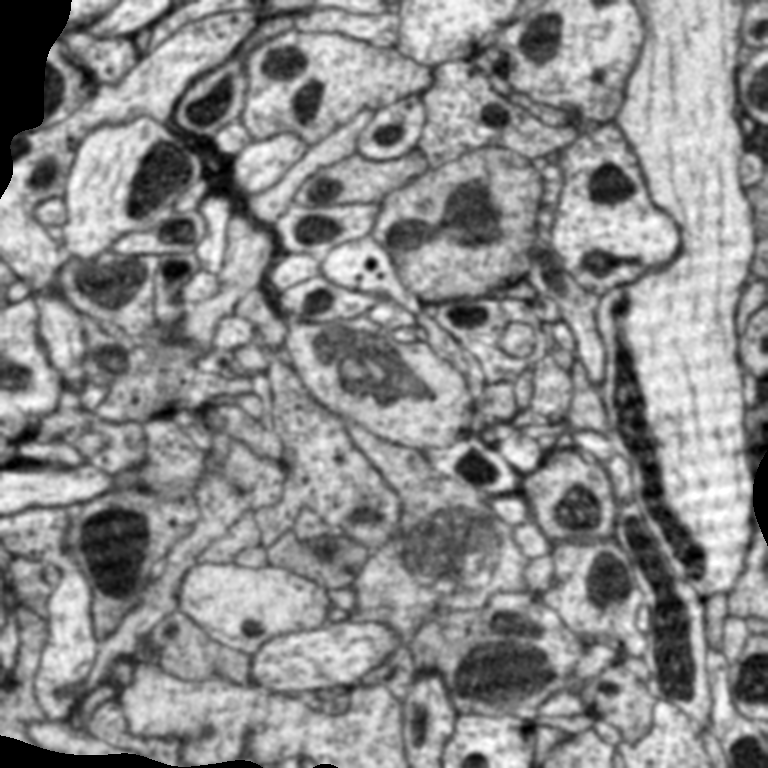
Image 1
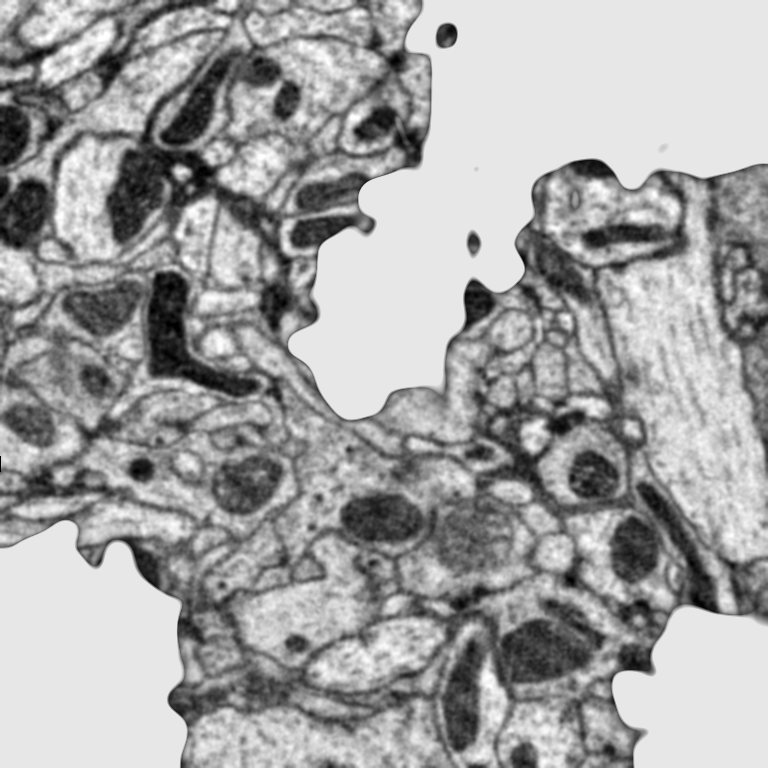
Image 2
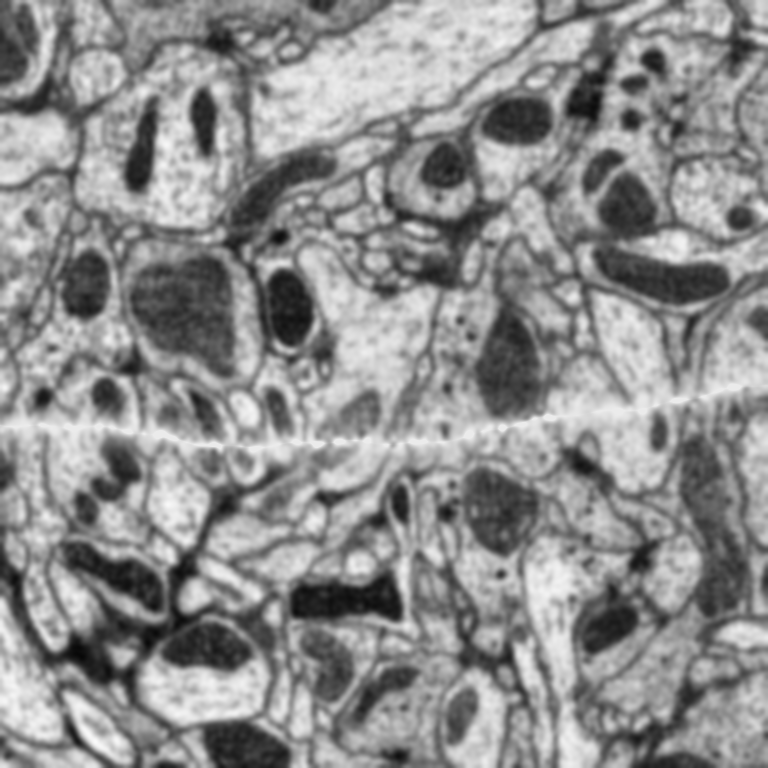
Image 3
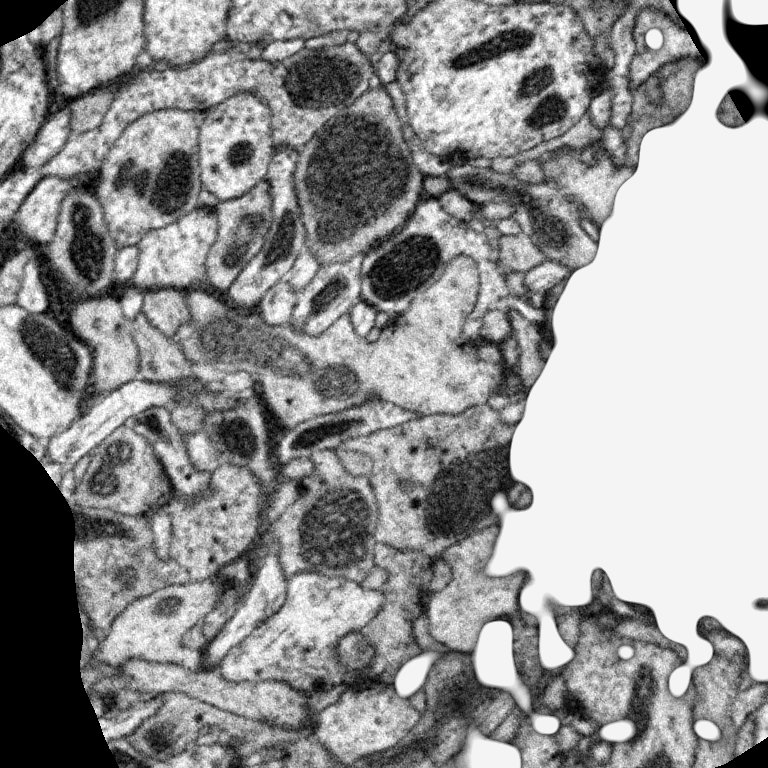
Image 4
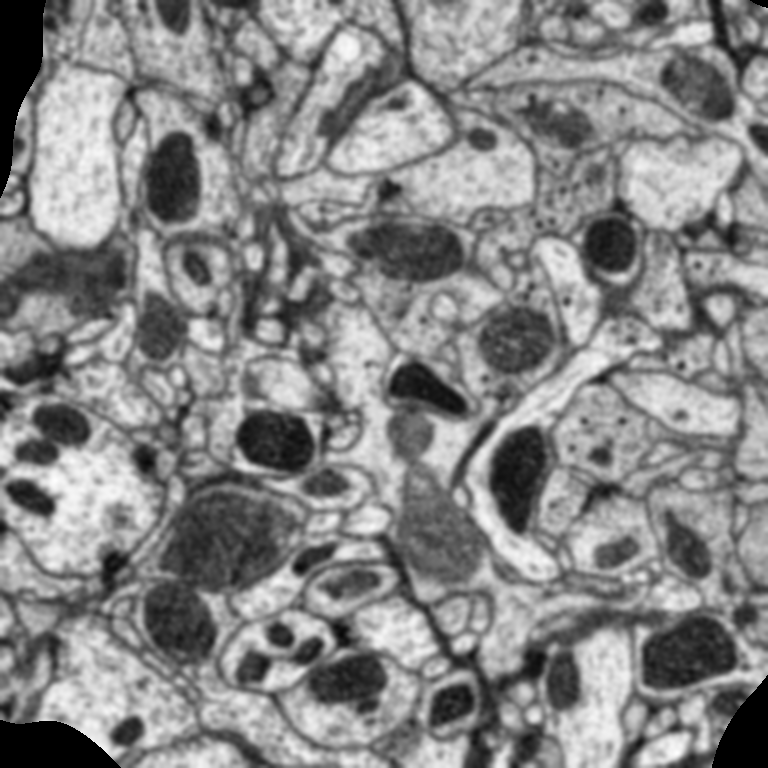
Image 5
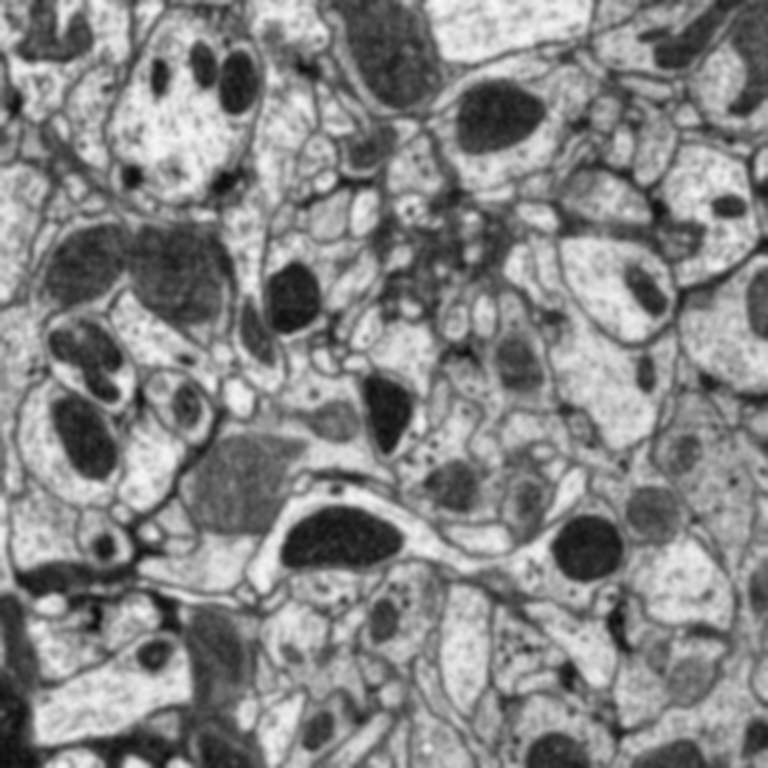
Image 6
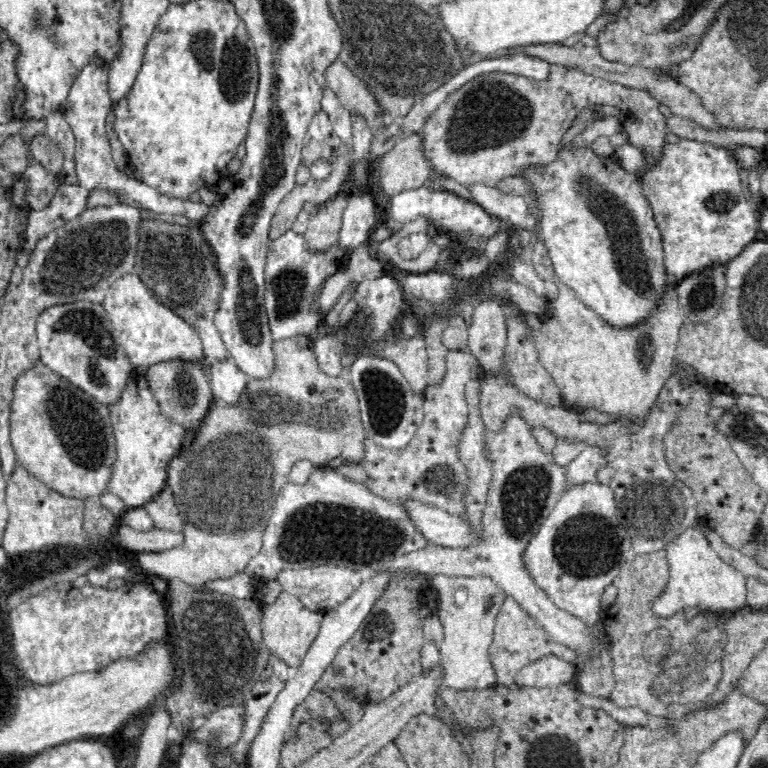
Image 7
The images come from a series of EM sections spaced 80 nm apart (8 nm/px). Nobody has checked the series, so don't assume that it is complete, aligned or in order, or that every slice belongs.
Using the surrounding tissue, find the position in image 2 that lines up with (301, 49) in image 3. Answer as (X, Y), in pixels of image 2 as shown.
(723, 333)

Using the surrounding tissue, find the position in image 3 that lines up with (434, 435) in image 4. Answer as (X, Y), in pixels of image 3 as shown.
(444, 369)

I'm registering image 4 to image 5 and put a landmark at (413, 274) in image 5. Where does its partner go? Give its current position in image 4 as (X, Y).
(452, 475)

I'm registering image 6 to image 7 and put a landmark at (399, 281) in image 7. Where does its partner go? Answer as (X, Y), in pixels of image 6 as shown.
(399, 281)

